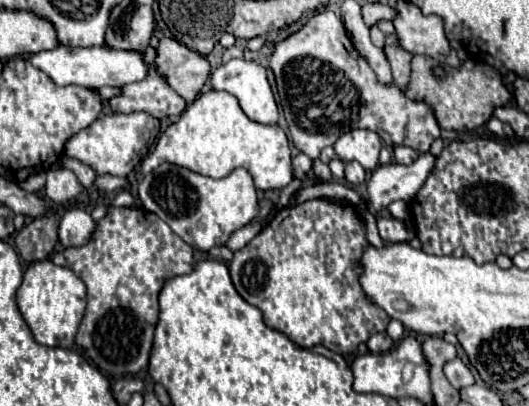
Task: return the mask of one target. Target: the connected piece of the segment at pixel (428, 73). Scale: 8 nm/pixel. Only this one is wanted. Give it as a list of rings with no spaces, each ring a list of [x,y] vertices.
[[[415,55],[413,57],[413,73],[407,85],[407,97],[425,101],[433,107],[441,129],[473,129],[487,123],[493,117],[497,107],[509,103],[511,93],[501,81],[501,73],[479,61],[465,61],[461,67],[441,65],[431,57]]]

